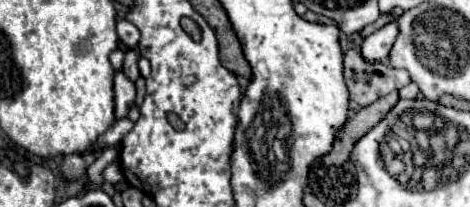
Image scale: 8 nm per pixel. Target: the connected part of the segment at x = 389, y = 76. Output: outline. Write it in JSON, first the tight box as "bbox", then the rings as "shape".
{"bbox":[345,50,411,106],"shape":[[[359,50],[345,54],[345,82],[351,92],[351,100],[359,106],[369,106],[377,98],[387,96],[411,82],[407,70],[397,70],[381,62],[367,62]]]}

